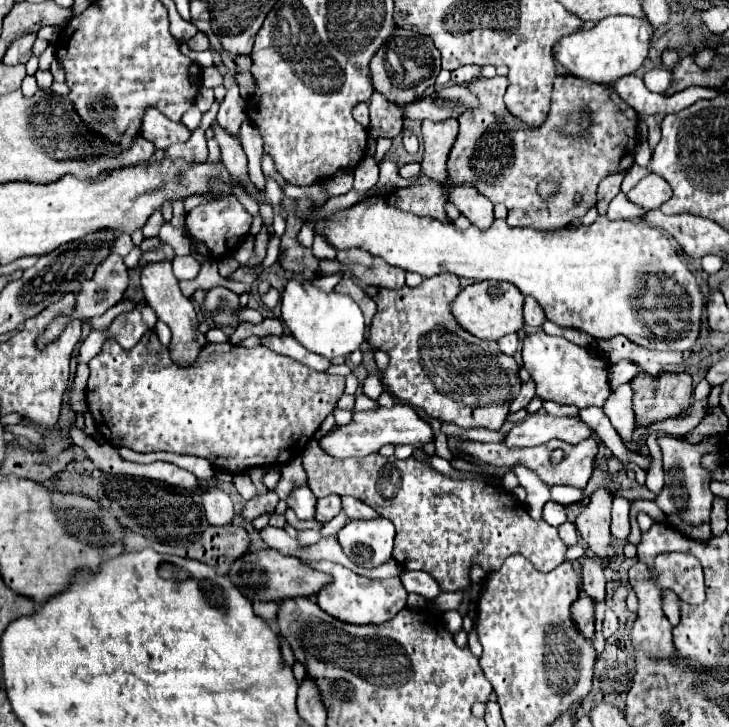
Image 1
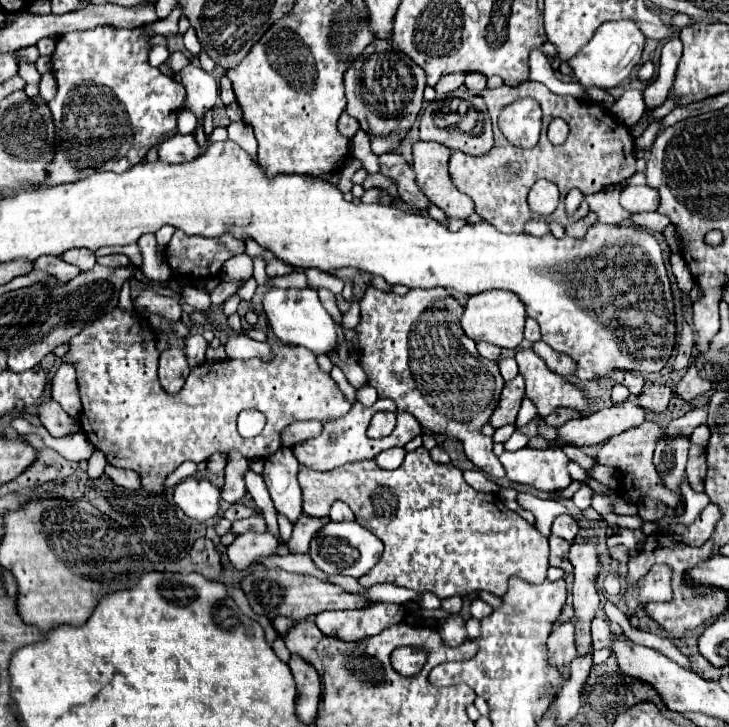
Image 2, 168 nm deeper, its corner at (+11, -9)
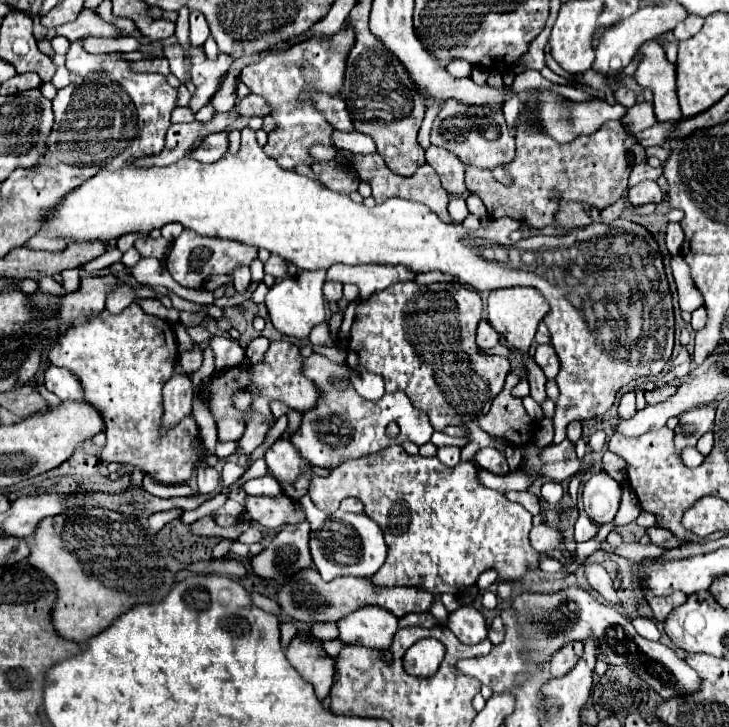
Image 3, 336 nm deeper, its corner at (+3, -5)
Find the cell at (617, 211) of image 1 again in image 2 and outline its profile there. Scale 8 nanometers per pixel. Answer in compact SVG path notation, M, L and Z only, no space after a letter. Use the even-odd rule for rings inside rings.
M659 212L633 214L629 220L631 220L631 224L641 226L641 228L645 228L645 230L649 230L649 232L657 232L657 234L669 224L669 220L667 220L663 214L659 214Z

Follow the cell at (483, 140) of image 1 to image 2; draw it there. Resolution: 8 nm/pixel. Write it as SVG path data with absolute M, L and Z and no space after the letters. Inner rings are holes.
M527 80L519 86L499 86L499 88L485 88L479 94L487 104L491 116L495 144L485 156L469 156L465 152L451 152L449 158L449 174L451 180L459 180L459 190L467 196L473 196L475 210L483 216L489 224L493 224L499 232L505 234L523 234L523 228L529 220L539 220L535 212L527 206L527 192L539 180L547 178L555 182L561 190L561 204L557 206L555 214L547 216L547 222L557 222L561 226L569 226L583 216L587 216L589 206L583 202L575 212L573 220L565 216L563 198L571 188L579 188L585 196L595 194L607 186L621 184L629 176L635 174L635 140L633 136L623 130L621 124L605 124L605 108L595 102L581 102L573 96L557 96L547 86L533 80ZM526 96L534 97L543 110L541 140L535 148L517 148L509 144L509 140L497 128L497 114L499 108ZM553 118L567 120L571 132L569 138L561 146L553 146L547 140L547 126Z

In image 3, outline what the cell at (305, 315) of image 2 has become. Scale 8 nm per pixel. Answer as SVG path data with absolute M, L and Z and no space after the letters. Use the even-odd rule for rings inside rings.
M303 270L295 276L287 276L287 278L279 280L265 298L265 306L269 312L271 324L285 336L307 338L311 328L325 320L325 300L323 300L323 292L321 292L323 282L325 282L325 270L313 270L313 272Z

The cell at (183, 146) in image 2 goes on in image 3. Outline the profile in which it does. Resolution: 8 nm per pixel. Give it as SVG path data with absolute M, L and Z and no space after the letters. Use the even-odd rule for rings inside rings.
M227 132L209 134L197 150L189 152L189 156L199 162L217 162L221 156L225 156L227 148L229 148L229 134Z

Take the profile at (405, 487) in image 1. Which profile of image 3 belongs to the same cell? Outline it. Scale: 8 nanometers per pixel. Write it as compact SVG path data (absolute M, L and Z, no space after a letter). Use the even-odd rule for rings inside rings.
M389 446L373 456L343 462L331 470L327 478L311 474L309 496L323 512L335 512L341 500L349 496L355 496L365 504L365 514L381 526L387 542L387 560L373 576L375 586L415 586L437 596L445 592L461 596L485 570L495 568L499 570L499 580L515 582L531 566L539 566L539 552L529 544L533 516L521 504L509 502L501 492L479 484L475 464L471 462L459 462L449 468L441 464L439 458L409 456L401 446Z

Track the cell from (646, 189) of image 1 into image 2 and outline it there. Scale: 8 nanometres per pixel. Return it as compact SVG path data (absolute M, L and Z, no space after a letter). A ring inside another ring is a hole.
M647 184L625 186L621 192L621 206L627 212L651 212L659 204L659 192Z

